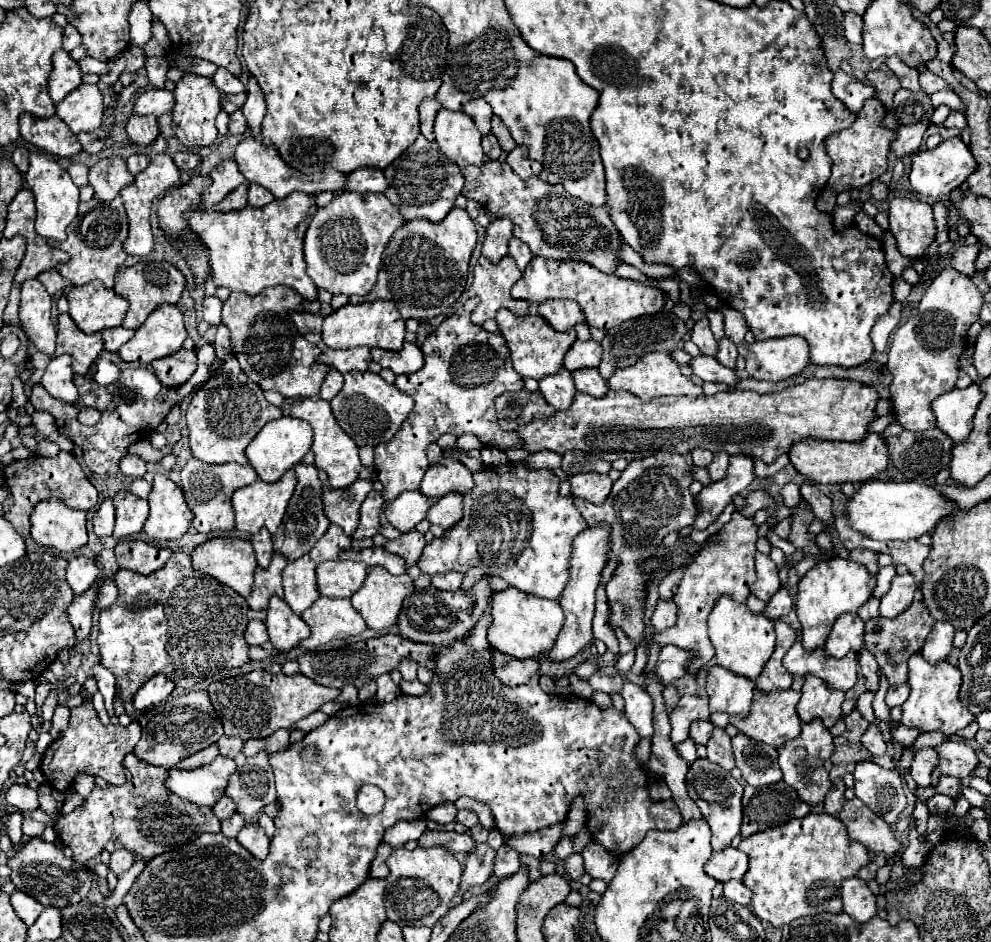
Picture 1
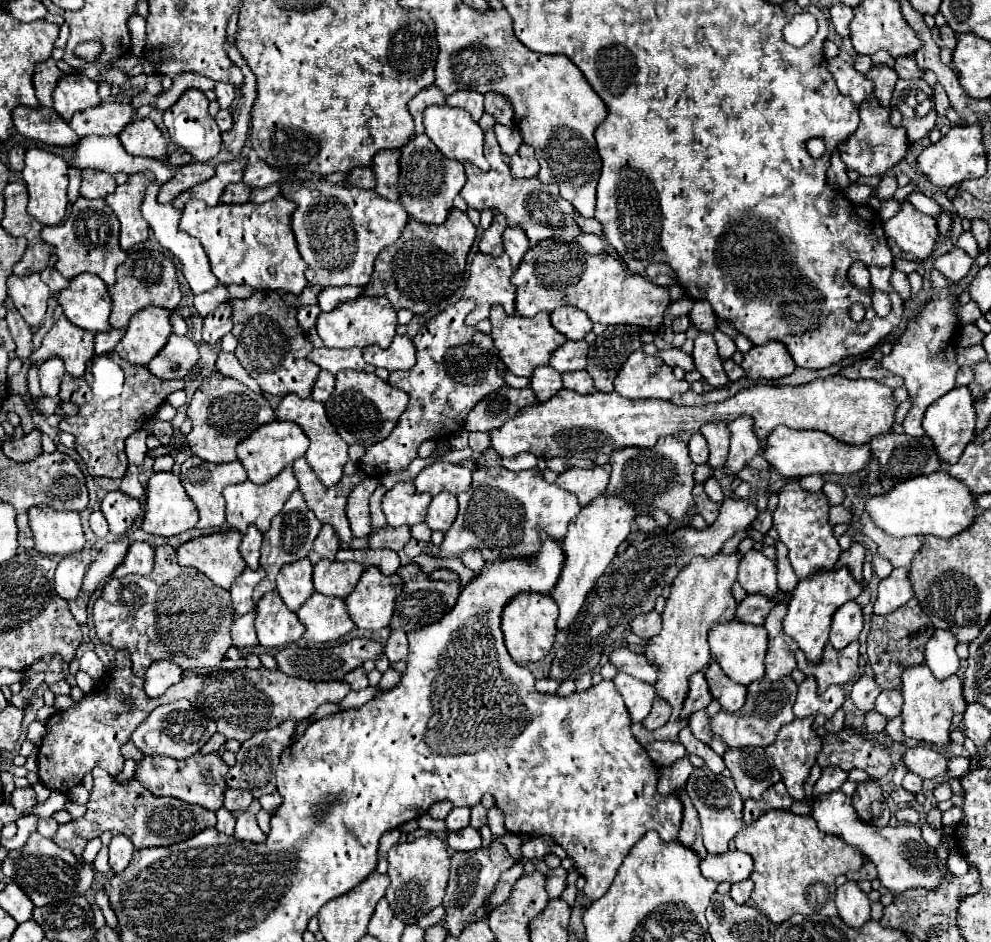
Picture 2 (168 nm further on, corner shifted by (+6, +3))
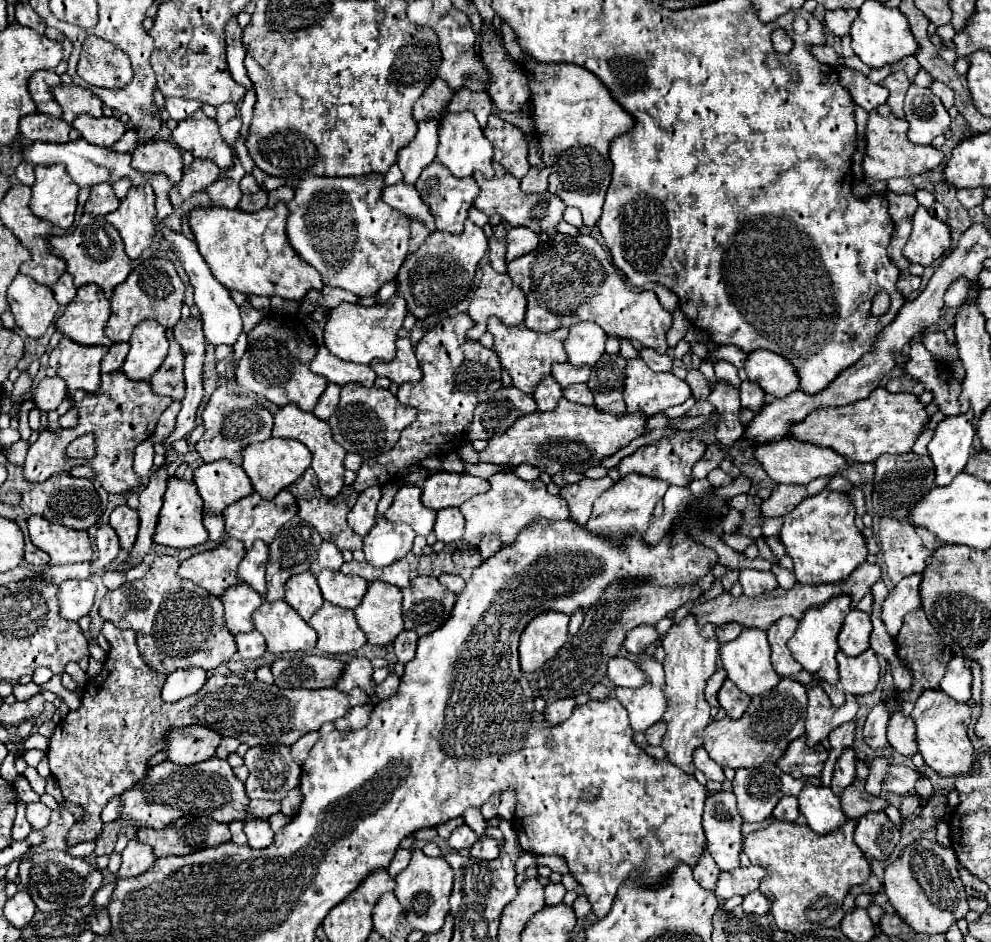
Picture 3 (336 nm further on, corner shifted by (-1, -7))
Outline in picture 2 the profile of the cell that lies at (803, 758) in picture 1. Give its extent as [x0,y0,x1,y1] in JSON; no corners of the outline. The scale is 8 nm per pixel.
[766,718,822,802]

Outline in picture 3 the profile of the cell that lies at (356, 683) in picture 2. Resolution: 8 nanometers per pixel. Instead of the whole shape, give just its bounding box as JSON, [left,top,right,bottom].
[337,658,375,698]

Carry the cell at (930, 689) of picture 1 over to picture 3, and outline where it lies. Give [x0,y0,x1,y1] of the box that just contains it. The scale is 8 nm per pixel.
[911,690,975,776]

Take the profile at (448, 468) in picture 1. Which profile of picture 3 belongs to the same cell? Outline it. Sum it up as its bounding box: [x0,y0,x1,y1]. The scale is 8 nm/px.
[421,472,489,510]

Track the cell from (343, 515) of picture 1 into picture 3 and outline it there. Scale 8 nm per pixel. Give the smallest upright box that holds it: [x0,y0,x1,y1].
[287,468,363,552]

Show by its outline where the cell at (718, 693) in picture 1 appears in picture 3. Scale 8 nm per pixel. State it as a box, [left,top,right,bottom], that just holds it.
[719,680,751,718]

